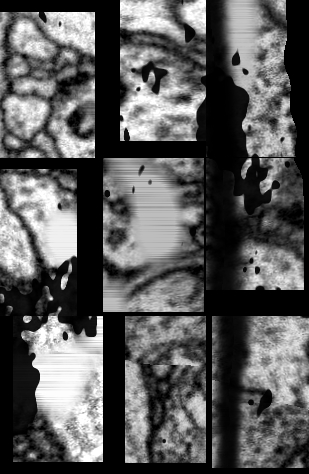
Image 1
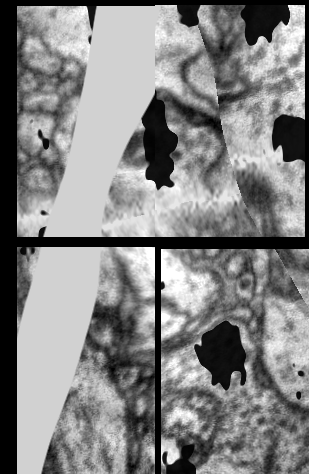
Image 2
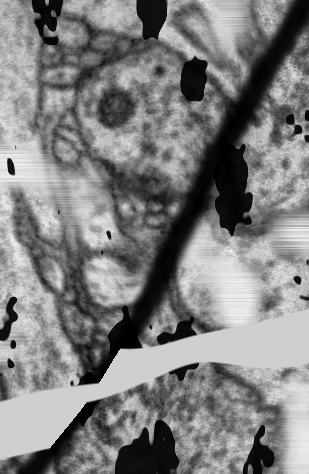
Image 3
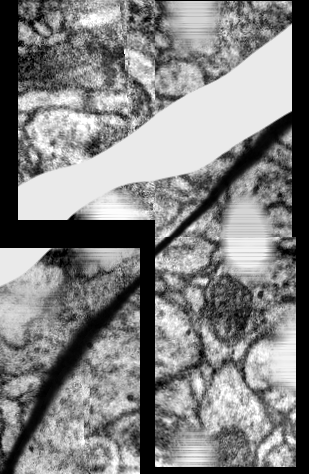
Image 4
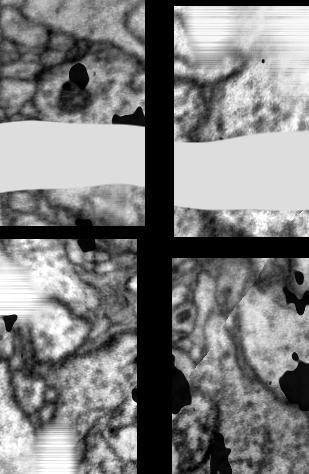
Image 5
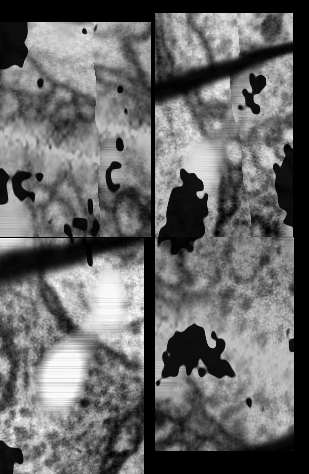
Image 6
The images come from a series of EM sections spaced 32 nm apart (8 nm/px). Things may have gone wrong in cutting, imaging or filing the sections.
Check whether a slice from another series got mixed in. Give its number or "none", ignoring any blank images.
4

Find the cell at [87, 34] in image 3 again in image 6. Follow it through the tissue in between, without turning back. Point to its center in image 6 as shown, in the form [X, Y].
[18, 72]

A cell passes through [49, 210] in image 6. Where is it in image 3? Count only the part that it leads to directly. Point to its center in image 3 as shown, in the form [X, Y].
[66, 153]

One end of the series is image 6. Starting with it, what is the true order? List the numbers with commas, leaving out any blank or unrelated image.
6, 1, 2, 5, 3

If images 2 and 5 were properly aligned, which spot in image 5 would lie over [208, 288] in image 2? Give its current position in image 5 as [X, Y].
[100, 302]

